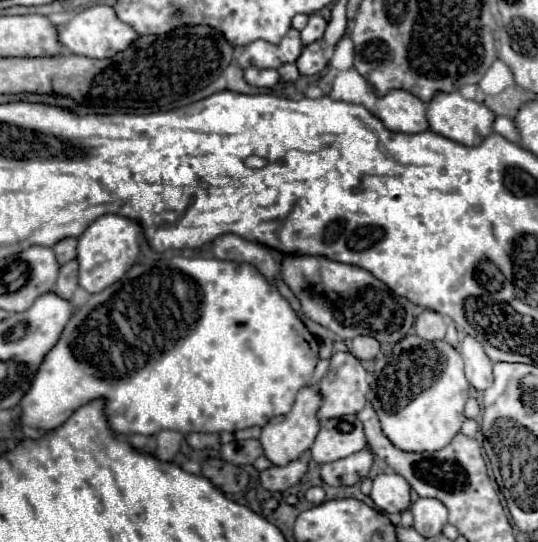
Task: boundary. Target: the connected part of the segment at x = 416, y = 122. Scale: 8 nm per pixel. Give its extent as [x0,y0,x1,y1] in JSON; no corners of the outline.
[372,90,428,134]

